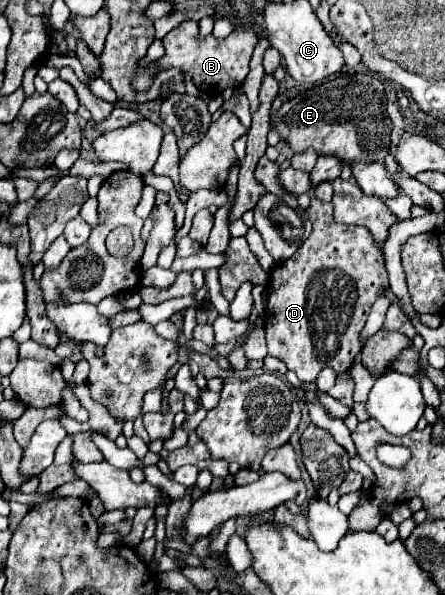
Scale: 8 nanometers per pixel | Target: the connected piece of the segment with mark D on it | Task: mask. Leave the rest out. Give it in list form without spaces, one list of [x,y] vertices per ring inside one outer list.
[[[311,198],[311,204],[305,212],[313,224],[313,232],[289,260],[277,264],[271,270],[267,284],[265,324],[269,356],[283,360],[287,370],[293,370],[301,382],[309,384],[315,382],[321,368],[329,366],[341,374],[357,358],[361,352],[359,332],[367,322],[371,306],[377,302],[377,298],[385,296],[389,288],[389,276],[383,266],[383,254],[377,250],[377,244],[365,226],[339,224],[333,216],[333,206],[317,198]]]

